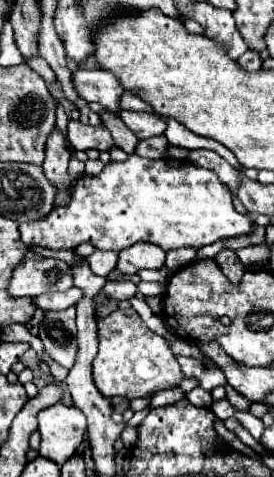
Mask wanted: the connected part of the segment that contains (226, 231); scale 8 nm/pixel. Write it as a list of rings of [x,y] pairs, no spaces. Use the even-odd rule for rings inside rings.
[[[133,154],[125,162],[111,160],[109,164],[105,164],[99,176],[81,176],[75,182],[69,204],[61,208],[53,208],[49,216],[41,220],[20,224],[19,232],[21,240],[27,246],[41,246],[53,252],[75,250],[83,242],[91,242],[99,250],[121,252],[123,248],[129,248],[141,240],[157,244],[167,252],[185,246],[201,248],[205,244],[213,244],[223,238],[247,234],[253,230],[253,226],[255,226],[253,218],[241,216],[233,208],[233,198],[229,190],[219,182],[219,178],[211,170],[199,168],[187,160],[173,160],[173,158],[147,160]]]

